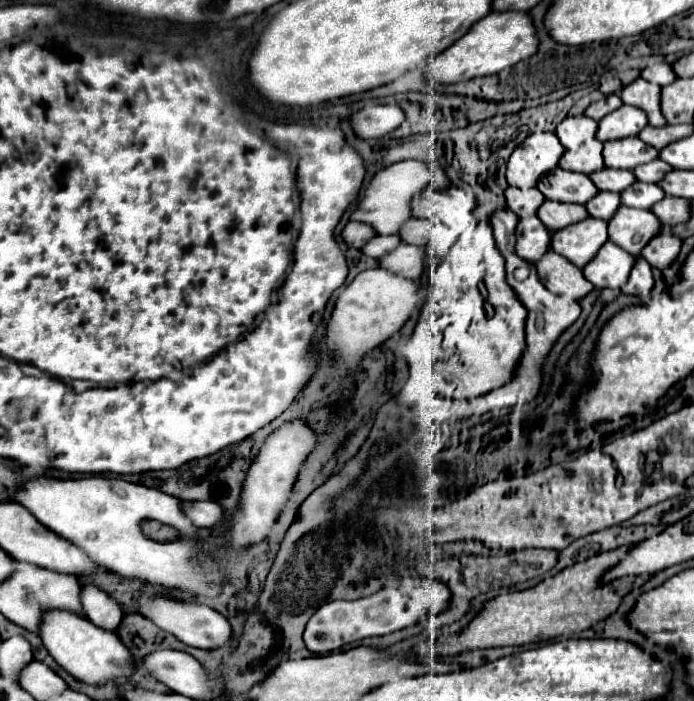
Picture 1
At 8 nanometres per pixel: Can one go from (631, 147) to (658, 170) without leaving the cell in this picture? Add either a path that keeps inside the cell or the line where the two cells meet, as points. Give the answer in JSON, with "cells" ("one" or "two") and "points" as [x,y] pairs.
{"cells":"two","points":[[632,170],[635,167],[641,166],[645,163],[649,163],[649,161],[654,161],[658,158]]}

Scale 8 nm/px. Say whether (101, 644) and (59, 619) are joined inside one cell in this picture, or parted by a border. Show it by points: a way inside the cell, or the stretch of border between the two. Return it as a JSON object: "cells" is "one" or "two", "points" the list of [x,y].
{"cells":"one","points":[[83,626]]}

